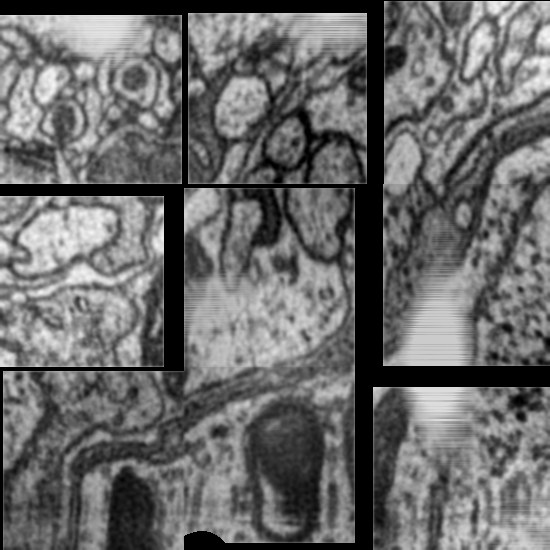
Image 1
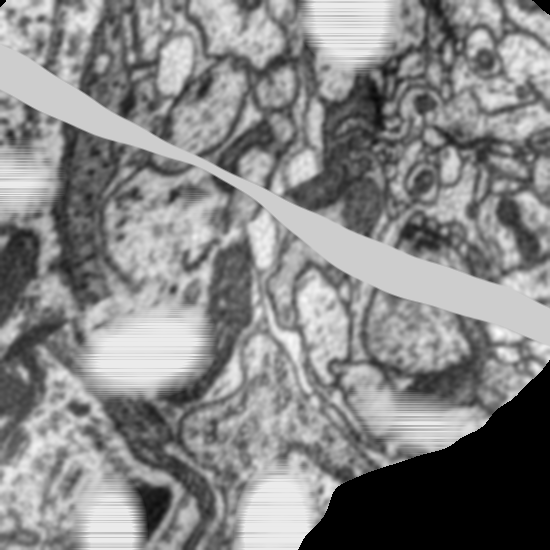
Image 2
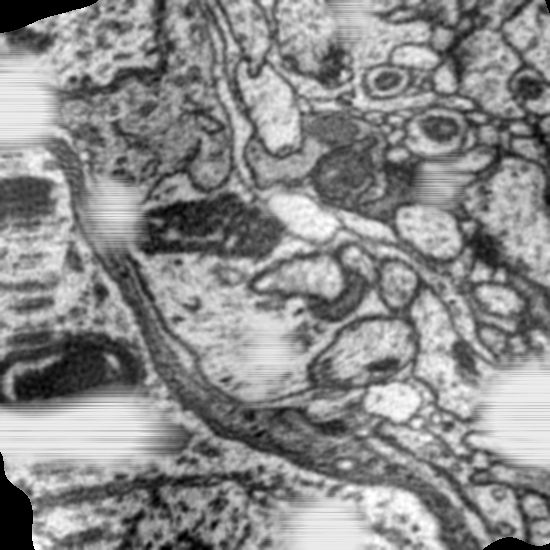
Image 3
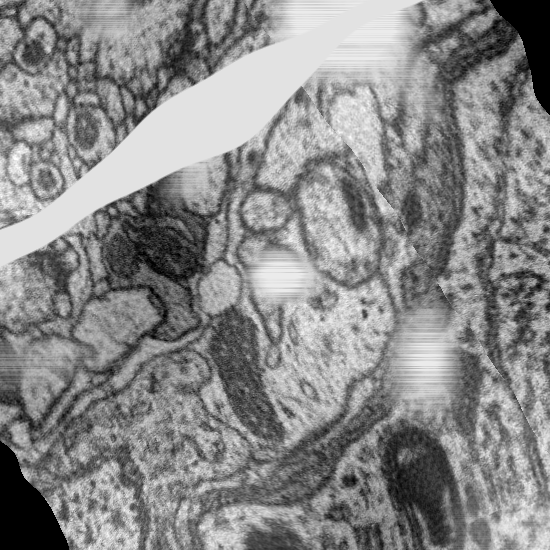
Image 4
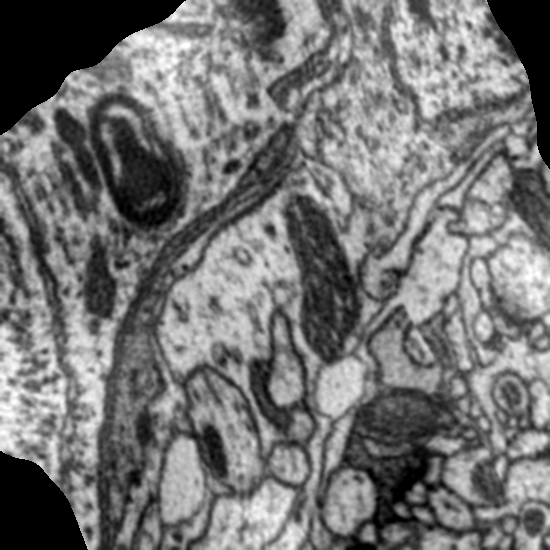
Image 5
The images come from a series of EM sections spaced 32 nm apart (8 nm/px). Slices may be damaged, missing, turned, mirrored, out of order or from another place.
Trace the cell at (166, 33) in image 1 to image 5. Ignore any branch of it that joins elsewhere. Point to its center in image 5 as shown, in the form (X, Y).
(453, 513)

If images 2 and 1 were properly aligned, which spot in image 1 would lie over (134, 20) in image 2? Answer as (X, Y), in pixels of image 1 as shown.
(463, 155)

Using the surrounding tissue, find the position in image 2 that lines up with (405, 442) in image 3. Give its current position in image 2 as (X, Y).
(144, 26)

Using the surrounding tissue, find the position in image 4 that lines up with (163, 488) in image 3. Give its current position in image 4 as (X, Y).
(502, 334)

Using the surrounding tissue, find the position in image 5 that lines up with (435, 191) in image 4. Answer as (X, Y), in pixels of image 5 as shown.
(124, 451)

